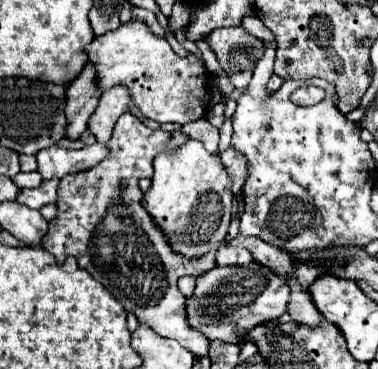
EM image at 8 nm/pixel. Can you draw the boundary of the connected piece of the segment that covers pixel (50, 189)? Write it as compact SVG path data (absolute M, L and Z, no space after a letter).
M51 178L51 180L43 182L39 188L21 190L21 194L17 196L17 202L25 204L29 208L41 208L45 204L55 204L57 196L59 196L57 192L59 192L59 178Z

